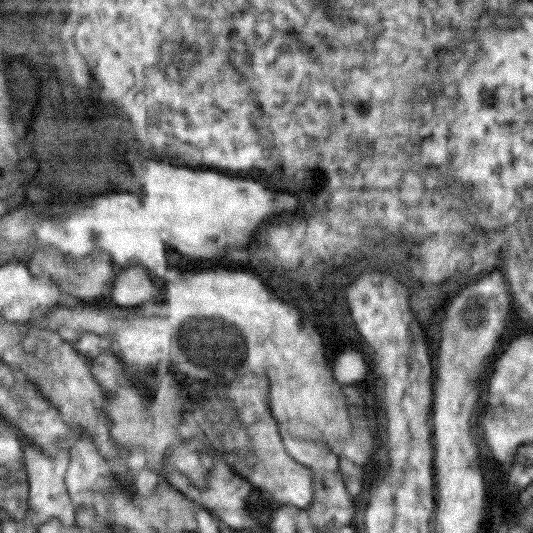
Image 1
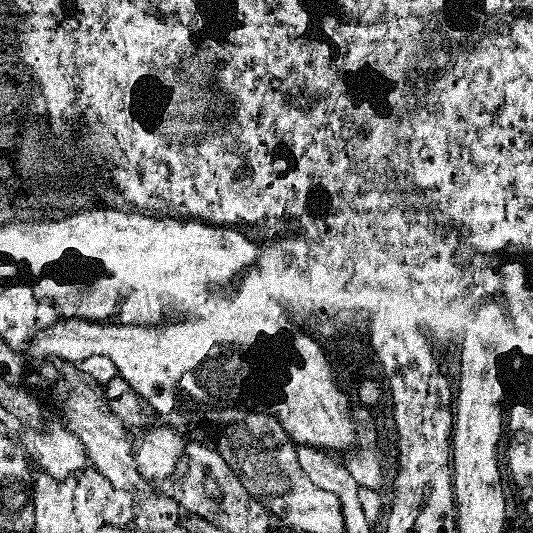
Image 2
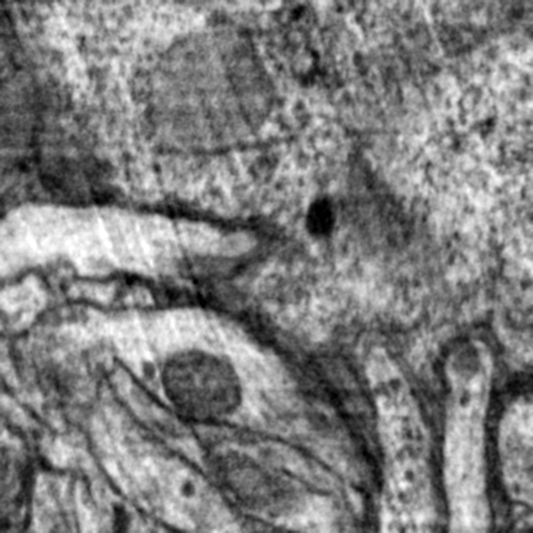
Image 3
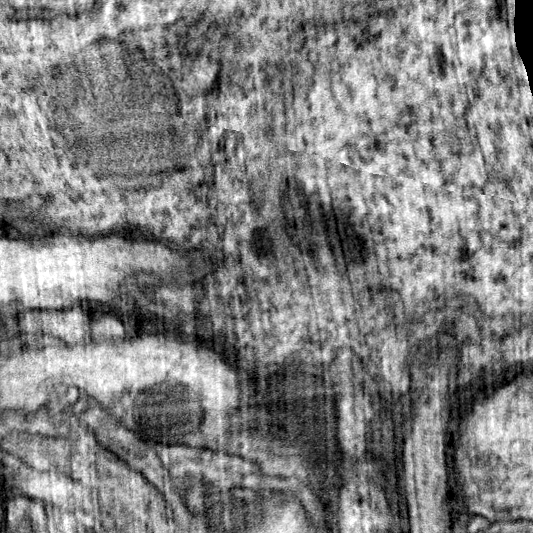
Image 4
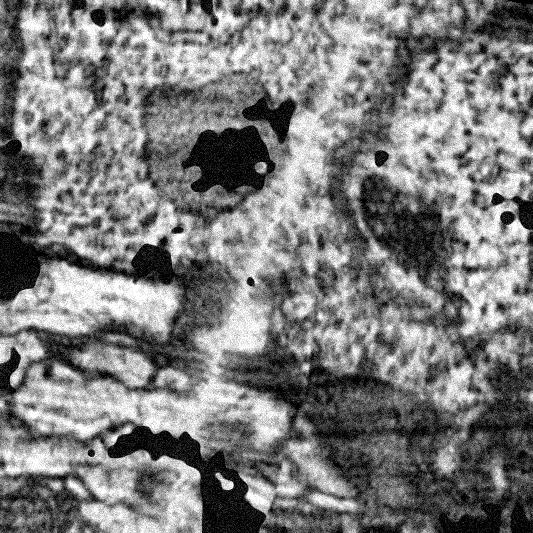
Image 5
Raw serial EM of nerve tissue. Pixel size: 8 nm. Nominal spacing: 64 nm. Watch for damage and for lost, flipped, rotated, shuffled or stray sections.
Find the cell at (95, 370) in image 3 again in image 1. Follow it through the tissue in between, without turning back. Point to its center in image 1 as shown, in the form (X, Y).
(92, 345)

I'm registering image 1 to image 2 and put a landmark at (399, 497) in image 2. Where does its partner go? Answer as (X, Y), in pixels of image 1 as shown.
(378, 472)

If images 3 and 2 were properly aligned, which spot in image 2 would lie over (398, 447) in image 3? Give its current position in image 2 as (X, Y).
(411, 438)

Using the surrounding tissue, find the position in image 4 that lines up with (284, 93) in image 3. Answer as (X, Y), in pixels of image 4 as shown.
(188, 106)

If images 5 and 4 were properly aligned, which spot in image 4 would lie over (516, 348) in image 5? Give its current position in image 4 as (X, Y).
(446, 329)

